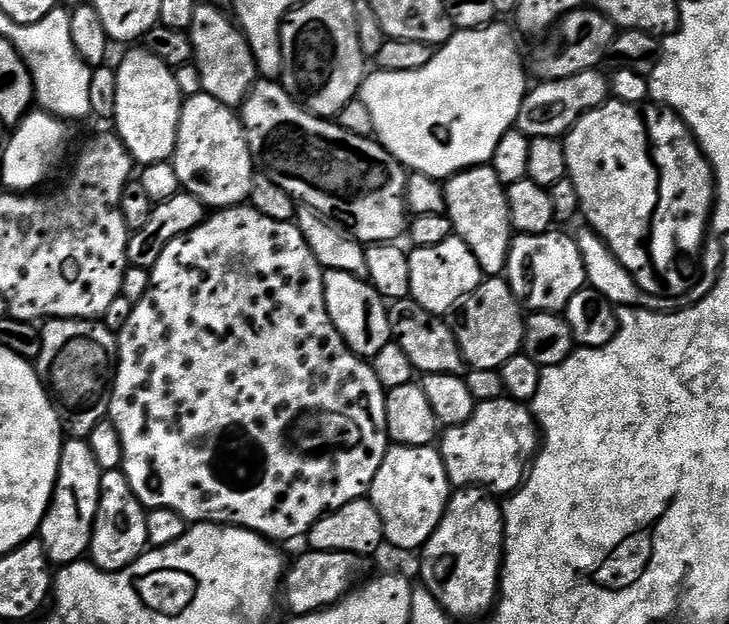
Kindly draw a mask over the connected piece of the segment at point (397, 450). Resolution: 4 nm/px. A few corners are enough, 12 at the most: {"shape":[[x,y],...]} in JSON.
{"shape":[[436,446],[389,447],[370,489],[385,541],[423,549],[450,485]]}

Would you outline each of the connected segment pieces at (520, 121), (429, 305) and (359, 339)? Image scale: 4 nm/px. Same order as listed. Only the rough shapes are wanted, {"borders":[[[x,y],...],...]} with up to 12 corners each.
{"borders":[[[591,68],[537,83],[524,97],[522,135],[563,137],[608,103],[610,80]],[[455,234],[408,252],[411,299],[436,316],[479,286]],[[325,271],[330,322],[356,356],[392,340],[388,304],[367,279]]]}

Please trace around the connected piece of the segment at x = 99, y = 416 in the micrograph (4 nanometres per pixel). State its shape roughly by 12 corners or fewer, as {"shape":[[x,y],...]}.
{"shape":[[96,320],[40,328],[40,381],[73,437],[108,415],[118,336]]}

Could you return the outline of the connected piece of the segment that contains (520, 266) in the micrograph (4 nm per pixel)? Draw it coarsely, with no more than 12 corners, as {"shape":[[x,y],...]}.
{"shape":[[512,237],[506,279],[528,312],[586,287],[575,239]]}

